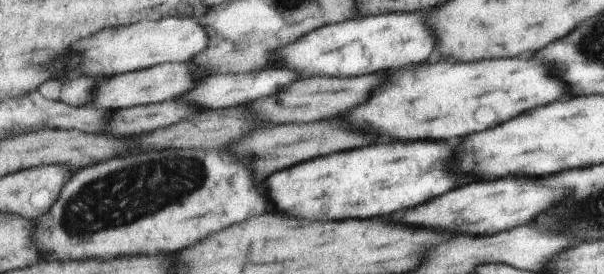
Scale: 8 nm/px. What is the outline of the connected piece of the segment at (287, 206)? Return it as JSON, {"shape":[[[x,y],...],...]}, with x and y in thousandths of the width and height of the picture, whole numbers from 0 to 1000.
{"shape":[[[623,522],[599,544],[513,580],[460,631],[454,624],[437,653],[434,704],[444,712],[444,734],[460,770],[513,807],[609,799],[642,792],[649,777],[662,785],[669,763],[732,712],[758,668],[758,639],[735,617],[742,580],[748,580],[748,544],[728,522]]]}

